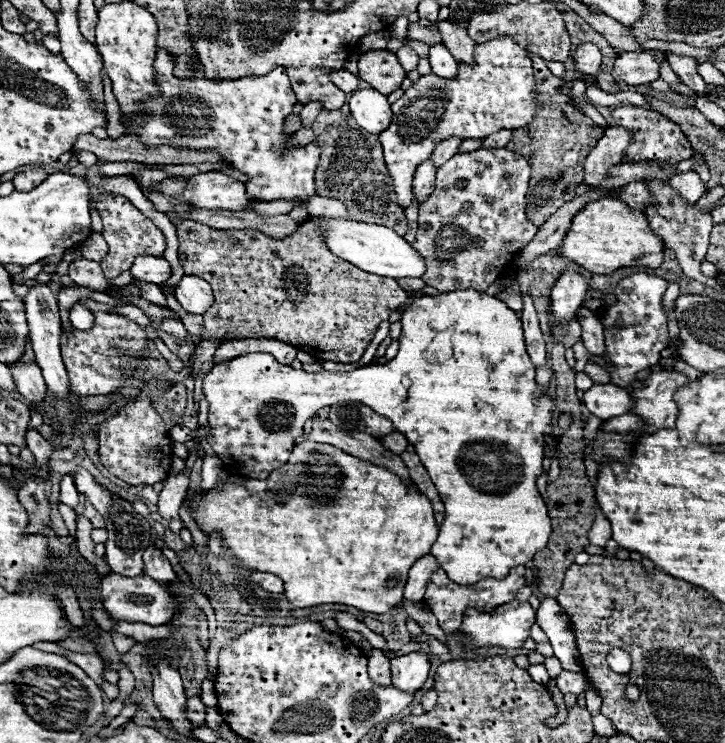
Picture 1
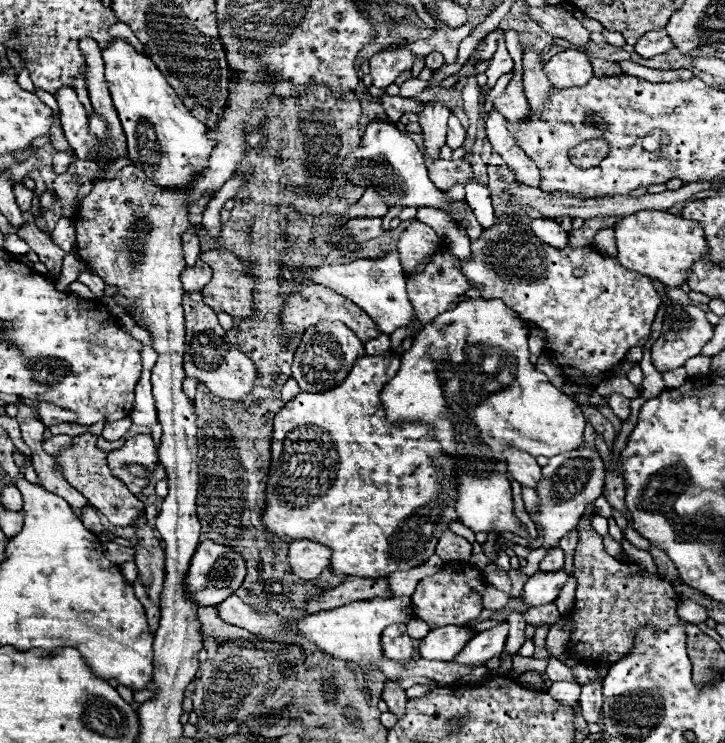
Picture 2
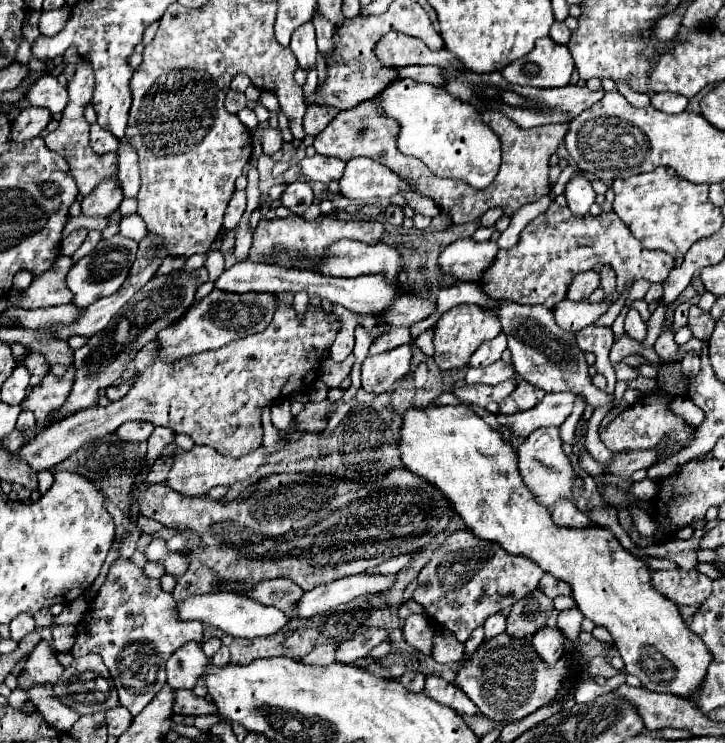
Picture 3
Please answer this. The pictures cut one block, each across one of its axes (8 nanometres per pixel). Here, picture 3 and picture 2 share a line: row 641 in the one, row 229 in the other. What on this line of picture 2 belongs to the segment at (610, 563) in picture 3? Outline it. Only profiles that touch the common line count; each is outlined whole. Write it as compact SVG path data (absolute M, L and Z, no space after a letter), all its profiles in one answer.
M638 212L634 216L624 216L614 226L618 262L632 272L644 274L666 286L680 286L688 280L690 268L696 260L706 256L706 240L700 224L686 220L668 212Z

